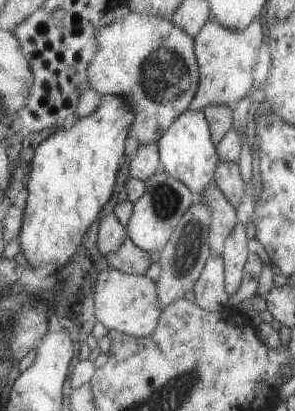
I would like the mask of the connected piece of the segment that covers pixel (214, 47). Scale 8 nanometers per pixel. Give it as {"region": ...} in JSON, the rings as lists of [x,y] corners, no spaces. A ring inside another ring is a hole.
{"region":[[[215,17],[207,20],[195,38],[195,51],[199,59],[201,81],[199,92],[190,109],[202,111],[210,105],[228,105],[233,108],[255,88],[255,64],[259,59],[262,40],[266,36],[265,22],[256,18],[245,31],[235,31],[220,24]]]}

